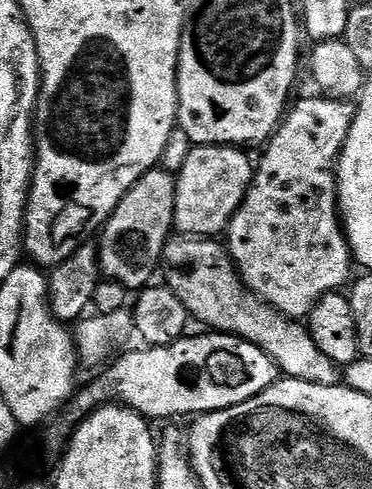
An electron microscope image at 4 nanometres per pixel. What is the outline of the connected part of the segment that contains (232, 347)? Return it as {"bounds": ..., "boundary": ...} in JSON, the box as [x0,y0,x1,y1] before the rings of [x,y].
{"bounds":[70,332,280,422],"boundary":[[[204,332],[202,336],[190,334],[172,344],[146,346],[141,349],[132,350],[122,356],[120,354],[102,370],[104,372],[100,376],[74,394],[70,407],[72,406],[76,418],[85,417],[103,405],[114,403],[131,408],[154,422],[158,418],[206,415],[251,400],[280,378],[278,365],[262,348],[230,333]]]}

